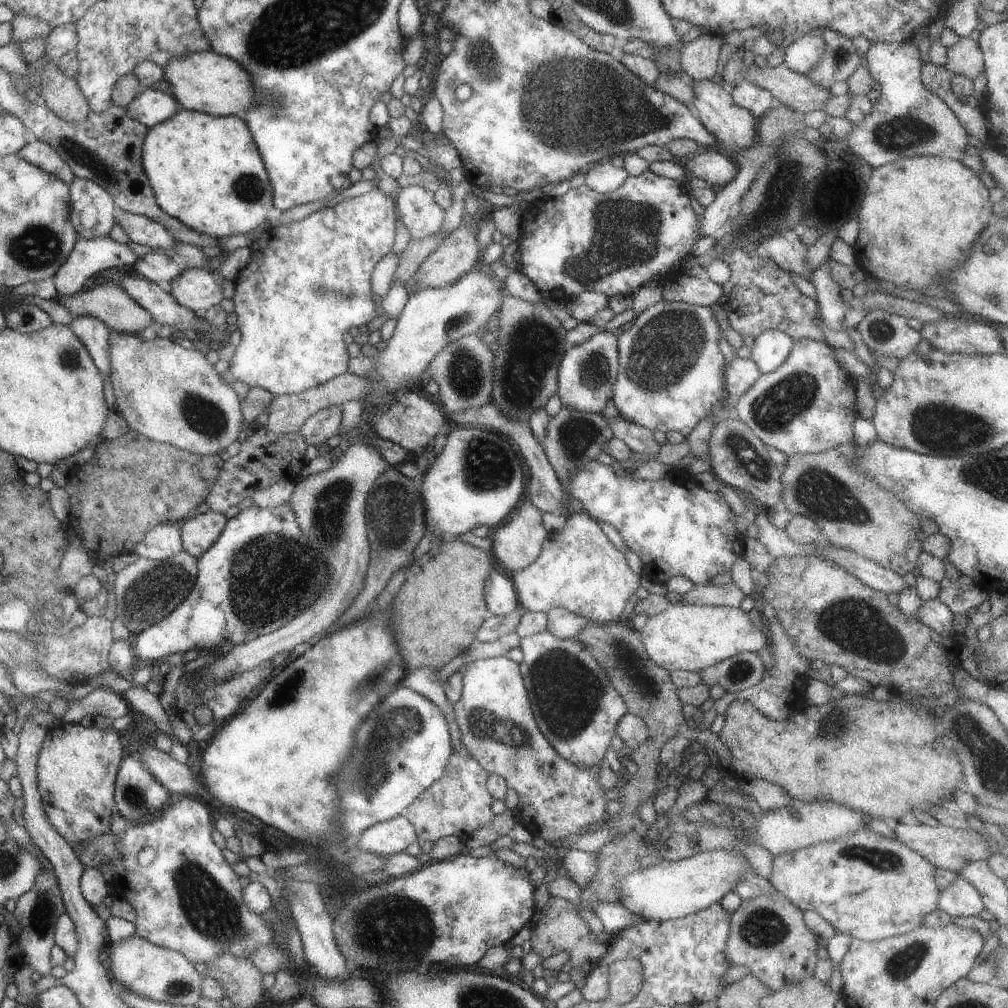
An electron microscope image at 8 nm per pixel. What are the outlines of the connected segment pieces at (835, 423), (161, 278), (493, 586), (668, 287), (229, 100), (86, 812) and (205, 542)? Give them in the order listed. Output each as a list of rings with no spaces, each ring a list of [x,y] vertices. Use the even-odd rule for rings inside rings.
[[[802,339],[793,342],[788,358],[776,370],[764,373],[739,398],[733,414],[742,419],[764,444],[781,450],[788,456],[794,453],[821,453],[837,446],[852,443],[853,424],[856,420],[857,396],[855,378],[850,376],[836,361],[834,347],[826,341]]]
[[[140,249],[140,258],[131,266],[138,274],[166,287],[183,271],[176,262],[162,252]]]
[[[501,569],[491,572],[485,587],[485,601],[491,615],[504,616],[521,609],[515,586]]]
[[[684,274],[663,286],[663,298],[667,301],[682,301],[701,307],[718,303],[722,293],[722,285],[712,282],[709,278],[702,279]]]
[[[212,49],[172,57],[165,64],[164,79],[170,83],[171,94],[179,106],[212,116],[243,114],[253,105],[253,84],[244,67],[235,60],[219,55]]]
[[[62,723],[45,734],[45,739],[39,752],[39,758],[37,760],[37,787],[41,796],[41,803],[44,807],[48,822],[58,831],[58,834],[68,841],[68,844],[73,846],[81,842],[86,842],[92,837],[103,835],[110,832],[110,820],[112,820],[112,814],[116,811],[115,808],[115,780],[117,772],[122,762],[122,759],[127,755],[122,740],[120,740],[122,733],[118,732],[112,727],[105,729],[98,729],[96,727],[84,727],[80,723]]]
[[[224,513],[192,514],[179,524],[183,550],[198,559],[218,540],[227,522]]]

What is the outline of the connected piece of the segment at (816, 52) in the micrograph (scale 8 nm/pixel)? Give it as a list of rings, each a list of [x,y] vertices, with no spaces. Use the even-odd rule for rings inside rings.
[[[810,32],[784,45],[784,49],[783,64],[804,75],[822,58],[825,40]]]

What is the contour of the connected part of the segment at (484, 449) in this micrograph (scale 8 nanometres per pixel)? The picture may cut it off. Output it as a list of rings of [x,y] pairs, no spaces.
[[[453,425],[451,431],[447,435],[446,444],[444,444],[443,450],[439,452],[434,457],[434,460],[429,464],[429,467],[424,473],[423,479],[419,484],[421,499],[423,500],[426,530],[428,529],[430,532],[432,532],[432,534],[438,536],[438,538],[442,538],[441,541],[436,543],[440,544],[442,542],[452,542],[452,540],[456,540],[456,538],[458,538],[461,534],[470,533],[472,528],[476,528],[478,526],[497,528],[504,522],[503,520],[508,519],[509,514],[516,510],[517,506],[521,504],[522,500],[524,500],[524,496],[526,495],[526,480],[527,473],[522,460],[521,450],[510,437],[504,437],[502,434],[500,434],[500,432],[492,431],[486,428],[471,426],[460,427]]]

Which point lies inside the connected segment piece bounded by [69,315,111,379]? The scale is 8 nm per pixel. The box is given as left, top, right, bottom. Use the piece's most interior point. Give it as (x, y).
(94, 334)

